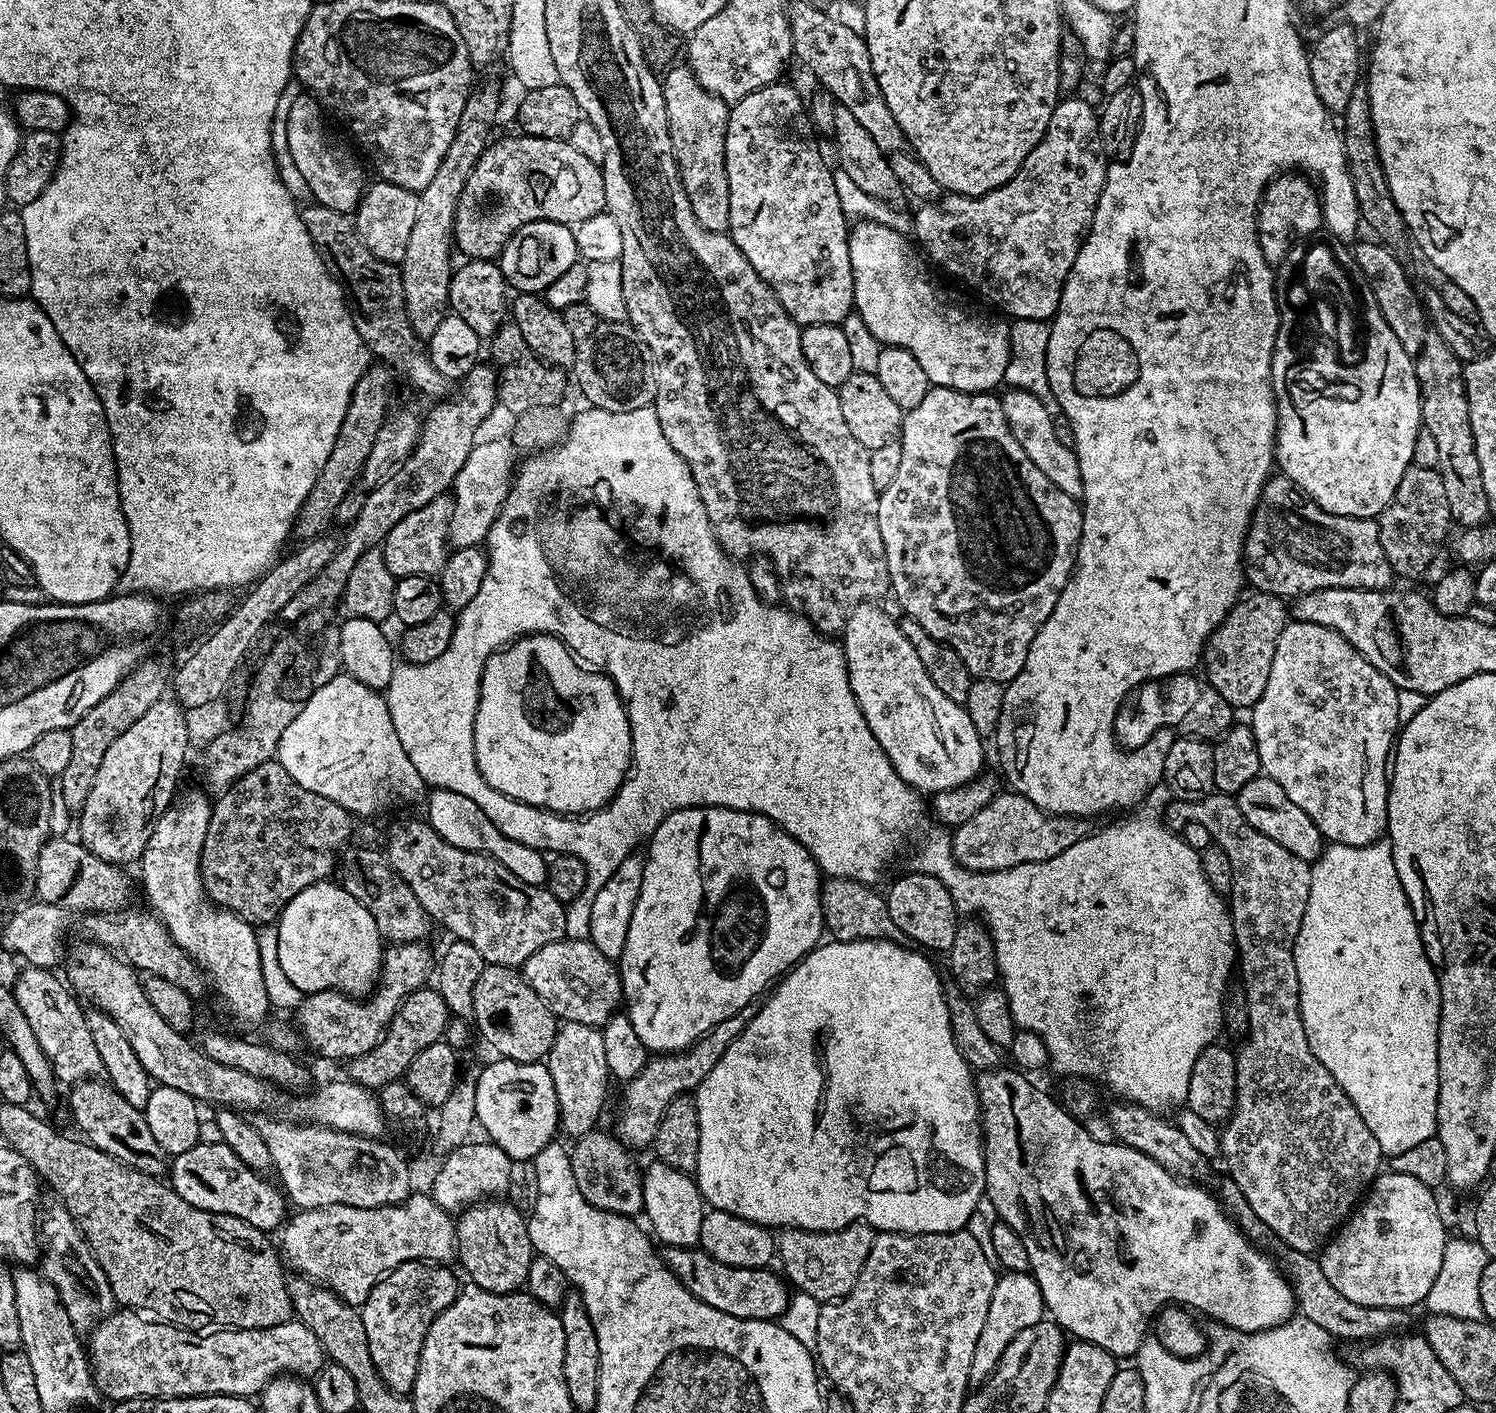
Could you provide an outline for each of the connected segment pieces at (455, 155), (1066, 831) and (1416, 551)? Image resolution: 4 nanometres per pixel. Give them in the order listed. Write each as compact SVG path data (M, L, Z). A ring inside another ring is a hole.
M492 84L479 88L469 95L462 110L462 118L458 118L458 130L454 130L454 142L450 142L446 158L442 158L442 163L434 173L434 178L430 178L430 183L418 193L418 210L414 214L414 226L410 230L402 261L400 277L406 298L408 322L416 337L424 342L432 337L434 330L438 330L438 322L442 322L449 311L448 291L454 271L452 226L458 198L478 158L488 149L493 139L492 127L495 126L496 115L500 112L499 90Z
M1011 790L1001 791L974 818L955 825L952 853L963 868L972 872L1001 872L1014 866L1043 862L1062 854L1074 842L1089 835L1089 821L1078 816L1050 816L1030 798Z
M1412 463L1402 474L1402 482L1398 482L1398 490L1394 490L1394 498L1380 513L1378 523L1382 550L1393 573L1397 577L1422 575L1435 562L1448 536L1448 524L1453 523L1439 472Z

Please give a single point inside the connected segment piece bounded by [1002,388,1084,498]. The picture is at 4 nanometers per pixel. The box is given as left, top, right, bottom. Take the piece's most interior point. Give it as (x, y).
(1030, 422)

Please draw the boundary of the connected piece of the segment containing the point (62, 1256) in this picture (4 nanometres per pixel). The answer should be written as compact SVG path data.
M52 1202L45 1212L39 1213L38 1244L42 1252L44 1248L44 1257L38 1263L39 1271L56 1288L62 1306L76 1328L88 1330L99 1324L114 1308L110 1282L106 1282L102 1266L98 1266L86 1238L63 1204Z

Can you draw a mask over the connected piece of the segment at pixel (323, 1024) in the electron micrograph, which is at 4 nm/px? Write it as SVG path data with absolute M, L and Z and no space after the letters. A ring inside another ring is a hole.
M417 942L414 944L394 944L385 947L384 961L380 963L380 979L376 982L376 987L372 989L367 998L357 998L350 996L346 992L337 992L334 988L327 988L321 992L309 992L304 997L304 1001L294 1010L294 1027L300 1034L300 1039L305 1045L309 1044L320 1056L325 1056L328 1060L341 1060L347 1062L374 1050L378 1042L384 1037L384 1031L390 1026L394 1014L402 1006L411 992L425 987L429 983L434 972L434 956L427 948L427 943Z

